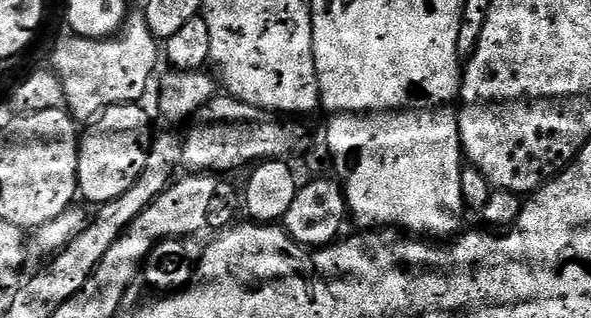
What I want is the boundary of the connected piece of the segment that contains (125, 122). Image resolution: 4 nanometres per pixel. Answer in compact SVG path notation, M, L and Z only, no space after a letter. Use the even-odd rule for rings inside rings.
M139 104L110 106L90 123L91 131L82 135L77 176L79 194L85 201L94 204L112 202L117 196L125 196L125 192L137 184L137 176L141 176L145 168L147 152L153 141L151 118L143 108Z

